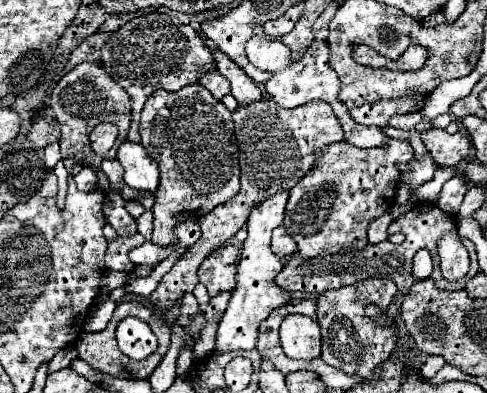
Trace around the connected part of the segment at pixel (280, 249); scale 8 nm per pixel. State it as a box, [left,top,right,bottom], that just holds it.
[270,226,296,260]

